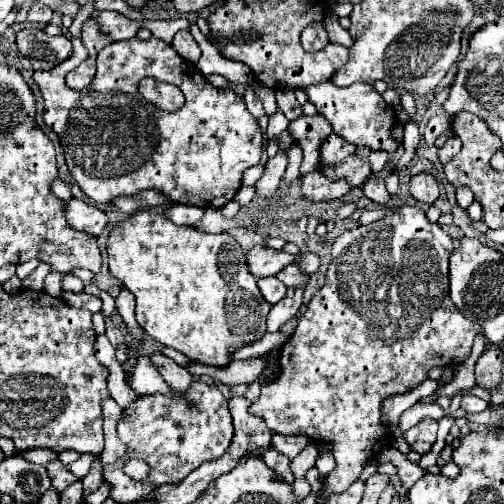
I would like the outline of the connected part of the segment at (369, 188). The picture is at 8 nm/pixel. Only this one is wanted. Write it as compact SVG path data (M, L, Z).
M369 177L369 179L365 181L365 185L363 185L363 195L369 197L371 201L375 201L375 203L381 203L381 205L387 205L389 199L391 199L391 195L389 195L387 189L385 189L385 181L373 179L373 177Z

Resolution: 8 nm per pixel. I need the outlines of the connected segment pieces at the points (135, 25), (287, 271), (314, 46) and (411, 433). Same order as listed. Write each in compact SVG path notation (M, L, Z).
M95 11L91 19L97 19L99 31L105 35L111 35L113 41L135 37L137 29L143 27L143 21L139 23L121 13L113 13L113 11Z
M291 263L291 265L287 265L285 269L281 269L281 273L277 273L277 279L281 279L287 287L293 287L293 285L301 285L303 275L301 275L301 271Z
M324 20L322 22L313 21L301 33L301 45L305 47L305 51L315 53L323 49L328 43L329 37Z
M423 419L419 425L415 425L403 433L409 447L421 455L429 453L431 445L435 443L435 435L437 435L437 421L433 421L433 419Z

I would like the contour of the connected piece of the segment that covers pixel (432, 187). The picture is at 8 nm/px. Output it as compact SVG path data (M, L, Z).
M417 173L409 181L411 195L427 205L433 205L439 199L439 185L431 173Z

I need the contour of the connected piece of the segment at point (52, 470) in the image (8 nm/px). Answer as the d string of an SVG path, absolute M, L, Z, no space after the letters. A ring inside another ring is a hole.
M55 459L44 466L47 468L48 474L51 474L52 487L57 487L57 491L63 491L63 489L69 487L71 483L79 481L79 477L73 475L71 471L67 471L65 465L63 465L59 459Z

